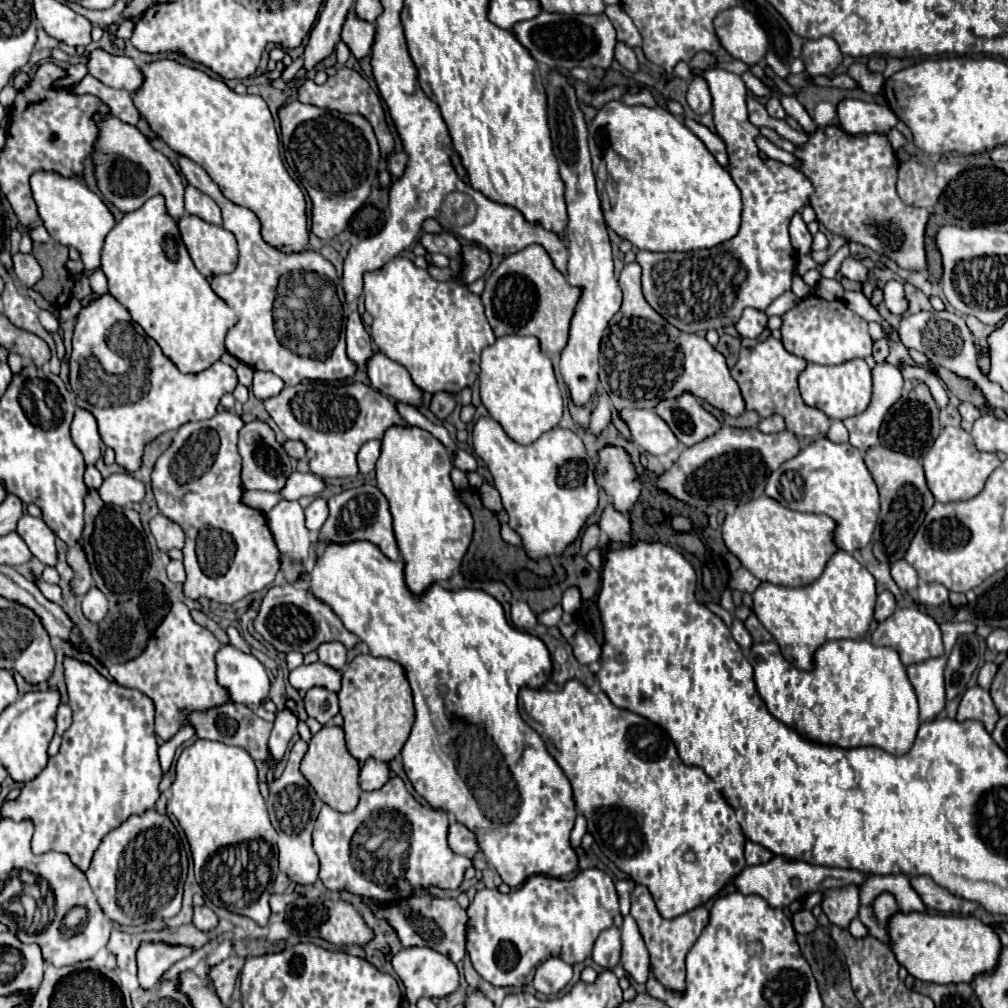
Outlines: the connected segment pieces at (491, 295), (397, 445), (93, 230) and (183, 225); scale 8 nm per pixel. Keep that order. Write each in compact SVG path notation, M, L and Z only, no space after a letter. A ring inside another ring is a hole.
M526 247L516 255L508 255L498 269L486 279L482 303L486 307L488 323L496 337L504 335L534 335L540 341L540 351L546 355L558 353L568 341L570 319L578 303L580 289L568 285L568 281L554 269L542 247Z
M392 427L386 431L382 455L376 463L376 481L390 503L394 537L404 559L406 585L416 597L436 581L450 579L472 539L472 515L450 481L450 469L450 453L428 431L420 427Z
M38 171L30 179L32 195L38 205L38 213L44 221L44 227L52 235L54 241L74 247L80 253L80 261L84 263L86 271L100 269L100 251L108 231L116 225L116 219L108 205L92 193L82 181L74 177L62 177L50 171Z
M184 215L178 219L180 237L204 277L230 273L238 263L236 239L230 231L206 223L200 217Z

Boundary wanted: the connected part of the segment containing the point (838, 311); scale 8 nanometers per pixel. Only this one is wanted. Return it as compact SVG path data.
M804 297L794 309L782 315L782 341L788 353L794 353L808 363L840 365L854 357L872 355L872 339L868 335L868 323L846 307L844 301L826 301L820 297Z

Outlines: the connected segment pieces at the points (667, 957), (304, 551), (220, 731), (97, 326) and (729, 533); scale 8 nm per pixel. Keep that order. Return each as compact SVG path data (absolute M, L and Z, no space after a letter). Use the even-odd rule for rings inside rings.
M636 885L636 889L632 891L632 909L630 915L636 919L638 929L644 937L646 949L650 953L650 967L652 967L652 975L668 989L674 993L686 993L686 971L684 971L684 959L686 953L690 951L690 947L696 943L696 939L700 937L700 933L704 931L704 927L710 923L710 911L706 907L696 907L676 919L662 919L660 913L656 911L654 899L650 895L650 891L644 885Z
M282 501L268 515L268 527L280 551L280 559L308 561L310 559L310 533L304 527L304 509L298 501Z
M232 703L232 705L222 705L222 707L212 707L208 711L194 711L188 717L188 723L194 725L196 735L200 739L212 739L212 741L220 741L226 745L234 745L234 747L242 747L244 751L248 751L248 755L254 761L264 761L268 757L268 735L272 729L272 723L260 719L252 709L248 709L246 705L240 703Z
M110 293L96 297L78 313L70 355L70 389L76 391L76 405L96 417L102 441L116 451L116 463L128 473L140 469L146 445L158 435L188 421L214 417L220 397L232 393L236 385L236 371L222 361L196 375L180 373ZM102 369L110 377L100 377Z
M766 495L736 507L732 515L726 515L722 525L722 537L730 553L760 581L784 587L806 587L822 575L826 563L838 551L834 531L836 521L830 517L780 507L780 503Z

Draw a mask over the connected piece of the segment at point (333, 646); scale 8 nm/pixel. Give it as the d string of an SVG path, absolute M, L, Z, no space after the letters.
M340 641L322 643L318 647L318 655L320 655L320 661L326 663L326 665L330 665L330 667L342 669L346 665L346 647Z

